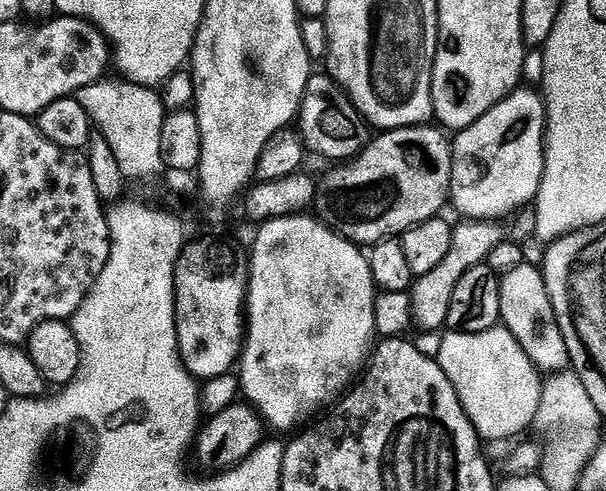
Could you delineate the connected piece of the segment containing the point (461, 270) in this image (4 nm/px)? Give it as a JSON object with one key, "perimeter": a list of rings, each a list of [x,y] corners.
{"perimeter":[[[466,220],[465,225],[457,225],[453,230],[451,251],[443,258],[443,263],[435,267],[435,271],[427,271],[427,275],[416,278],[411,286],[412,320],[421,329],[437,329],[445,325],[449,300],[457,281],[471,267],[482,264],[489,252],[503,240],[503,234],[496,229],[496,224],[489,221]]]}

